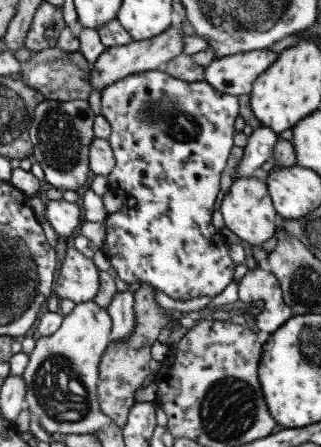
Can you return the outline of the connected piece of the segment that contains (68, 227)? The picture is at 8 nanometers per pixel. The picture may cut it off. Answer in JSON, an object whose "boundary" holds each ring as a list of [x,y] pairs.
{"boundary":[[[45,199],[44,218],[57,233],[58,237],[70,242],[69,236],[73,236],[80,228],[79,217],[81,214],[77,209],[77,204],[66,202],[63,199]]]}

